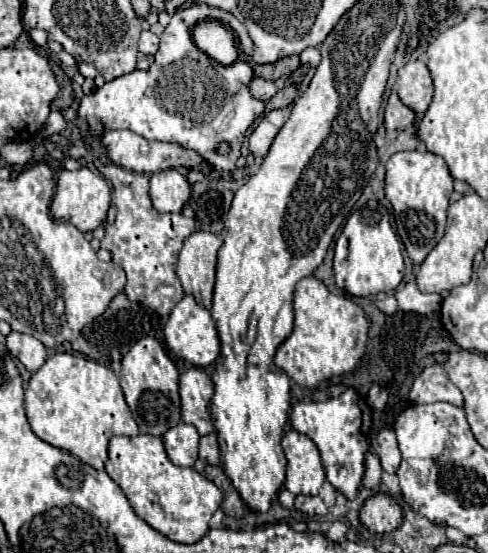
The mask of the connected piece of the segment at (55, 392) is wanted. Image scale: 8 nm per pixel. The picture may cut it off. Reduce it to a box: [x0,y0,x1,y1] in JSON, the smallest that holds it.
[25,352,139,470]

